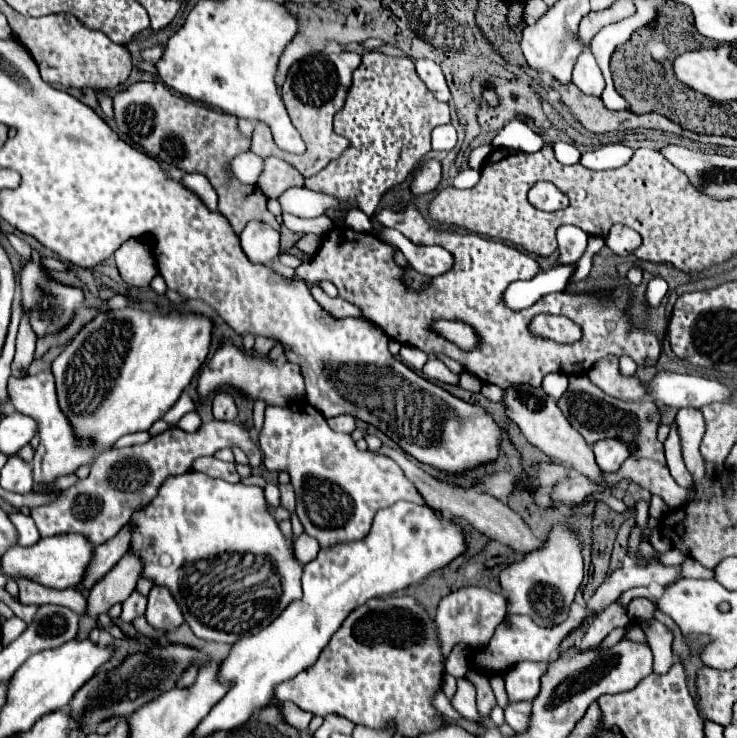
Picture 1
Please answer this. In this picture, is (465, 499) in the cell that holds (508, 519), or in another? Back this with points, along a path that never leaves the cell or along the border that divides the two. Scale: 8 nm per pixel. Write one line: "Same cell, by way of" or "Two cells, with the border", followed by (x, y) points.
Same cell, by way of (484, 511)

